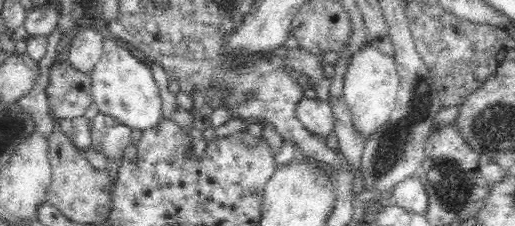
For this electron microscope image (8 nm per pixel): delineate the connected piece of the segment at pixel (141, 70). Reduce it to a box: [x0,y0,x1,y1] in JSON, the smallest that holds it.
[89,40,164,131]

